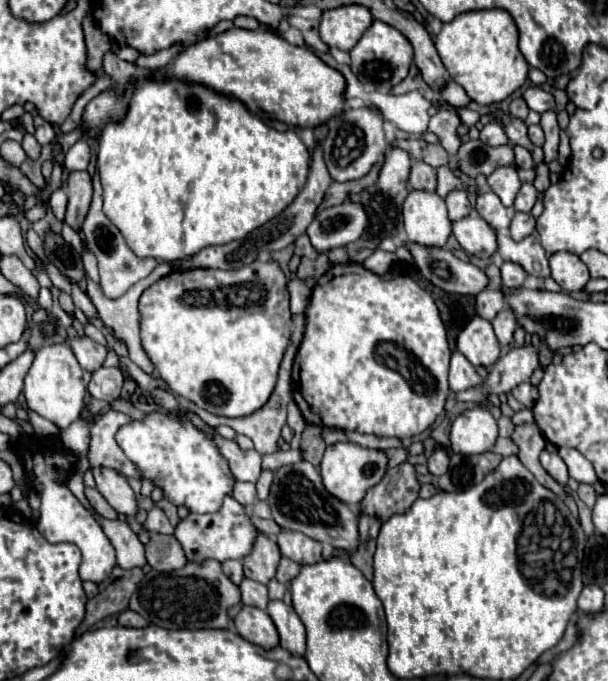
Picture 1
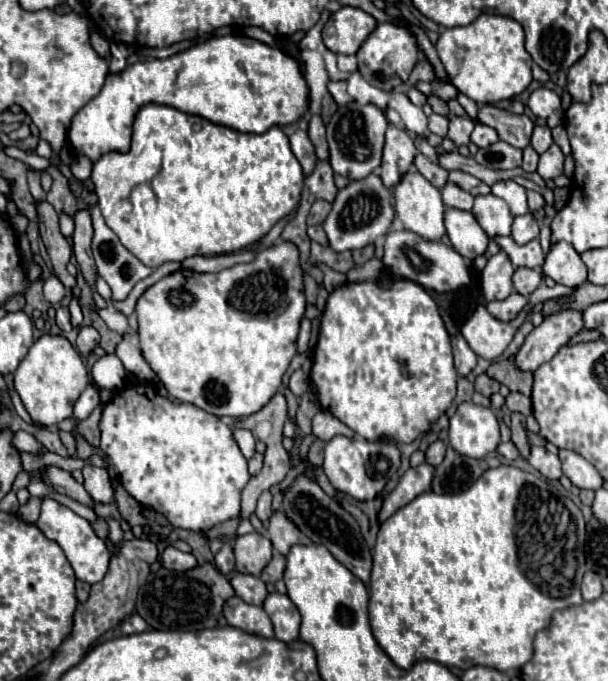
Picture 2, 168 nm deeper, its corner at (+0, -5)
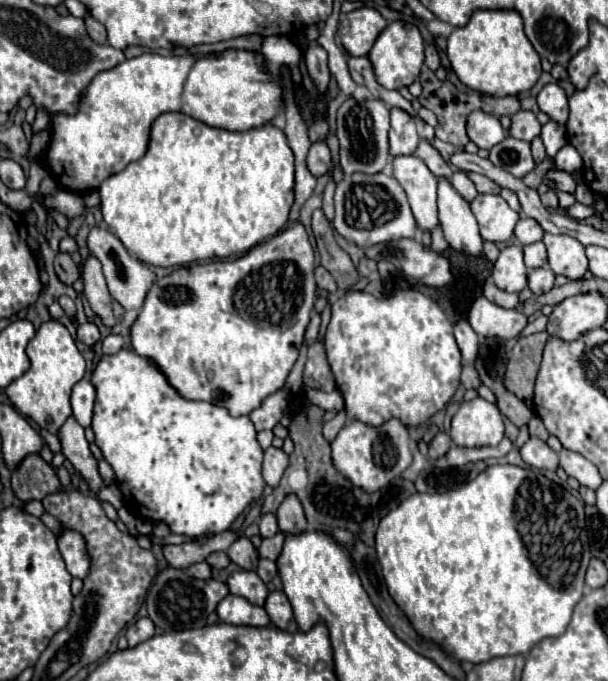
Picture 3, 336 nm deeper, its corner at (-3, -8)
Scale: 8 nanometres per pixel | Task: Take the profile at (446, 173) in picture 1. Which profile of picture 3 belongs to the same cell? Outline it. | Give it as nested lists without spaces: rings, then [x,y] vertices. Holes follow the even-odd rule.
[[[468,173],[468,177],[476,185],[478,193],[500,193],[500,187],[494,181],[490,181],[488,177],[484,177],[480,173]]]

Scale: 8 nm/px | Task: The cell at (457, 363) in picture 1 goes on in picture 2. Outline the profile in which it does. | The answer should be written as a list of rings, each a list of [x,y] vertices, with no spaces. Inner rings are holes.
[[[453,334],[451,336],[451,344],[453,344],[453,356],[455,356],[455,368],[459,372],[459,376],[467,376],[475,364],[477,364],[477,356],[475,352],[469,348],[467,340],[461,334]]]

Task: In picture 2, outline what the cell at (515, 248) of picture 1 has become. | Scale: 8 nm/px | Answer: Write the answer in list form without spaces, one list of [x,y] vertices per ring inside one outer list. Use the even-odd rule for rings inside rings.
[[[507,236],[507,238],[495,238],[495,242],[501,246],[503,252],[509,254],[515,268],[519,268],[519,266],[541,268],[543,260],[545,260],[545,254],[541,250],[539,240],[531,240],[531,242],[523,244],[523,246],[519,246],[511,236]]]

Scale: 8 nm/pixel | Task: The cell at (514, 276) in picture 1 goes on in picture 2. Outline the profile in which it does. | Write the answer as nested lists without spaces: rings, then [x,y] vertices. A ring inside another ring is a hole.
[[[517,268],[515,274],[513,274],[513,286],[515,286],[515,292],[523,294],[523,296],[529,296],[539,284],[543,282],[543,274],[539,268]]]

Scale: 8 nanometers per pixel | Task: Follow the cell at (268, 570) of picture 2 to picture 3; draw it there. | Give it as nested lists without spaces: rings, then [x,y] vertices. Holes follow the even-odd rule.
[[[260,559],[256,571],[258,571],[258,575],[260,575],[260,579],[262,579],[264,583],[270,583],[270,581],[276,577],[278,567],[276,567],[276,563],[270,561],[270,559]]]

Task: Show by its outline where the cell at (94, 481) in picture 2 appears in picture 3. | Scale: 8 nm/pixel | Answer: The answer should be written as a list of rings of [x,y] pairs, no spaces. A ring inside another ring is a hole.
[[[68,417],[66,423],[60,427],[58,435],[62,439],[62,453],[66,455],[66,459],[74,465],[76,471],[80,471],[90,491],[98,493],[104,487],[104,481],[98,471],[98,461],[94,459],[84,437],[84,427],[78,425],[74,417]]]

